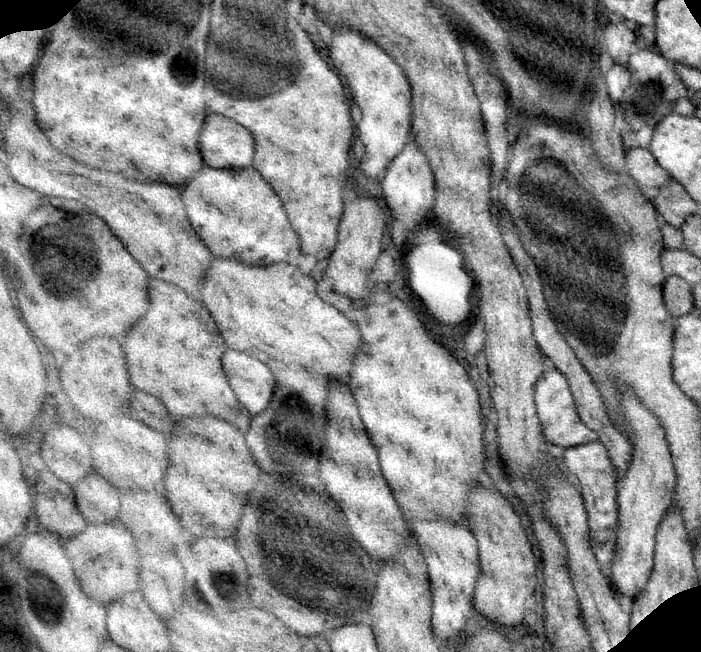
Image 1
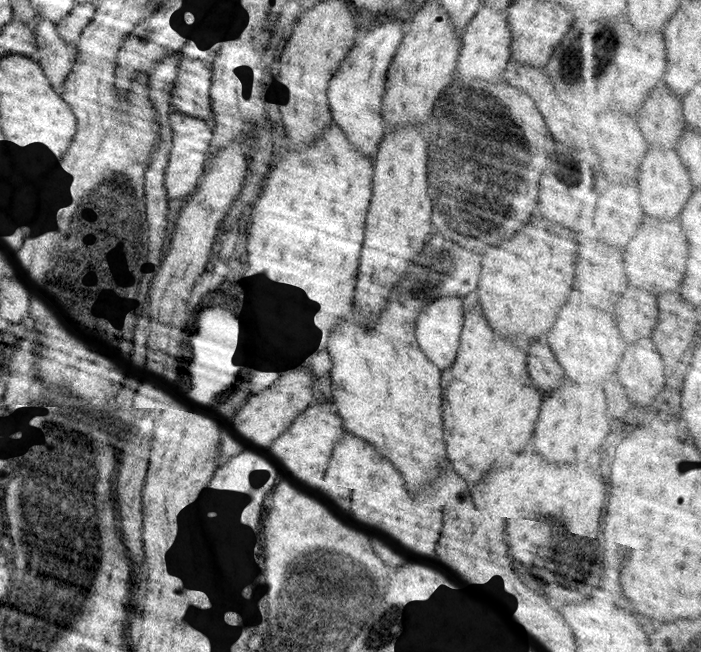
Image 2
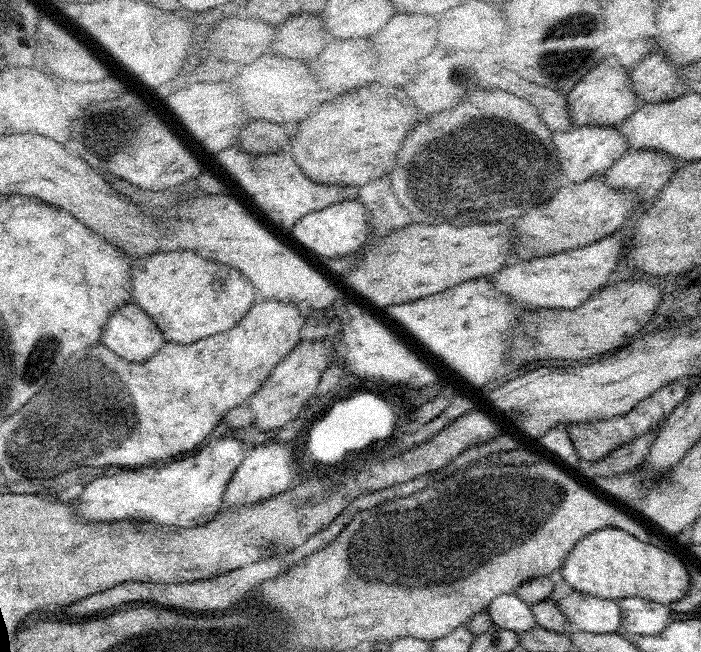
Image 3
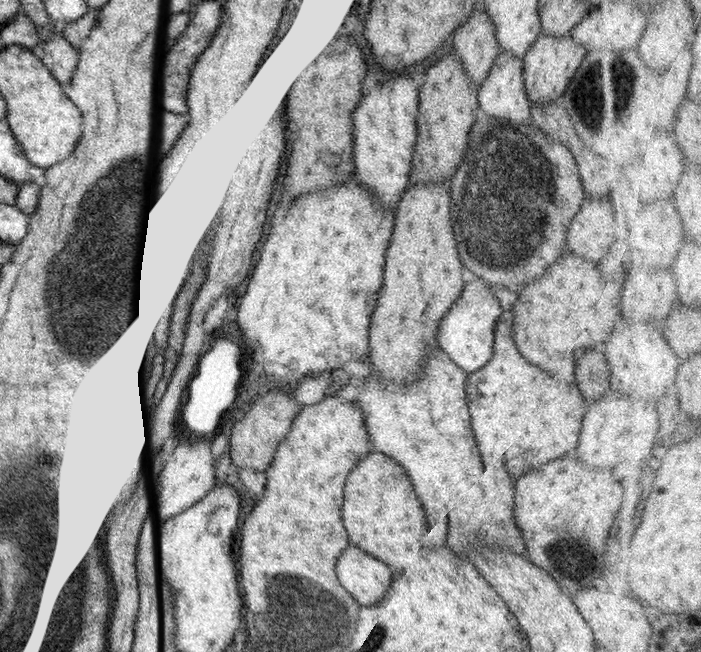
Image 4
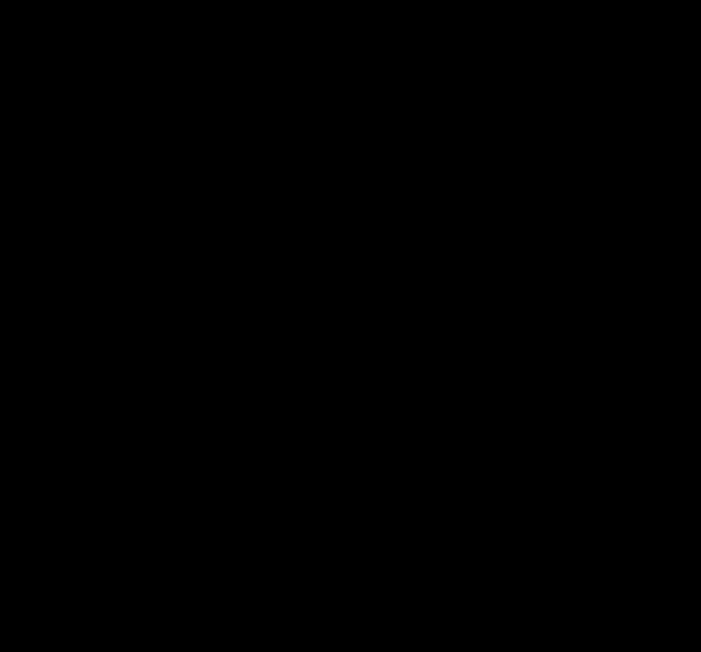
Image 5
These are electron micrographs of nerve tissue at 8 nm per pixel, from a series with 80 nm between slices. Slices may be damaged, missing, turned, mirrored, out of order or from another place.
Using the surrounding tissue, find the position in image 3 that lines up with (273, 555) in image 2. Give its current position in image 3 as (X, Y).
(133, 455)

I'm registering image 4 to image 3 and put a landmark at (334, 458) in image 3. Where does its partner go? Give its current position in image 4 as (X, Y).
(196, 393)

